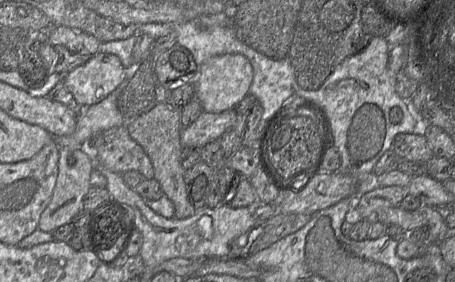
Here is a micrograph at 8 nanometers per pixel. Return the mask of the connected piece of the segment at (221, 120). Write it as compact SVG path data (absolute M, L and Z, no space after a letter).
M235 109L219 113L203 111L191 125L183 127L180 133L182 147L203 147L218 140L224 132L234 127Z

